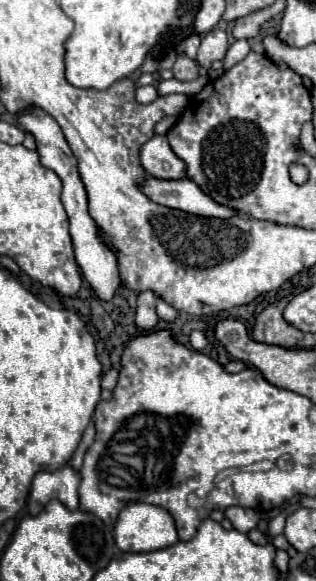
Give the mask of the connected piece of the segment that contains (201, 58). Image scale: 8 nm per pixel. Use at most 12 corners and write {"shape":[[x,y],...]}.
{"shape":[[214,28],[202,36],[198,64],[210,68],[228,50],[228,36]]}

